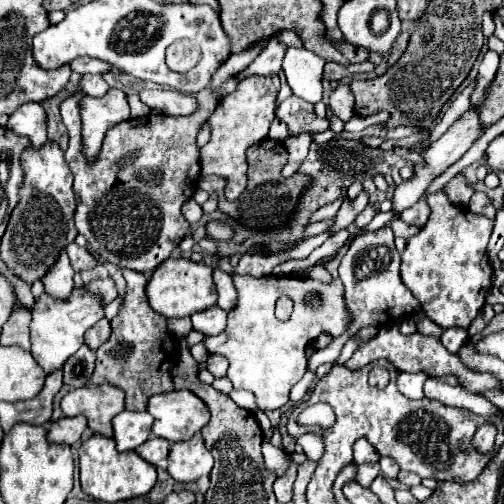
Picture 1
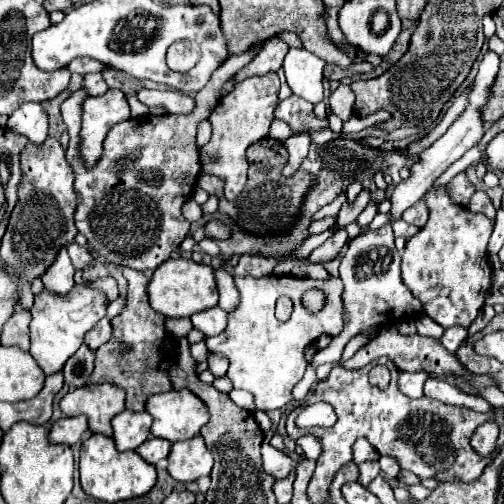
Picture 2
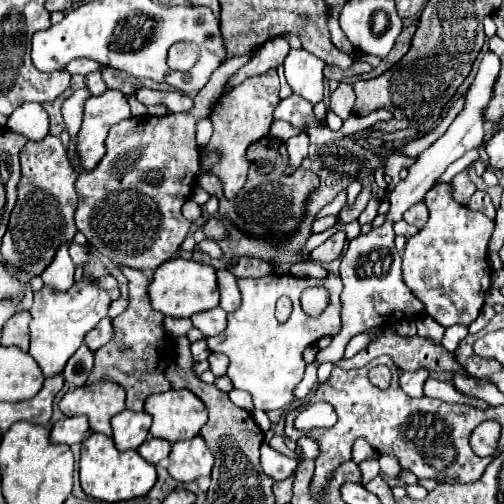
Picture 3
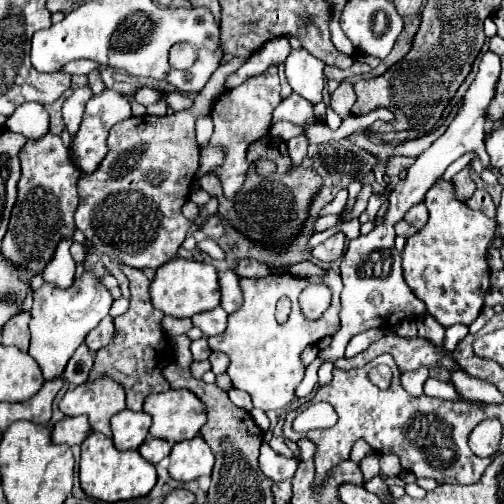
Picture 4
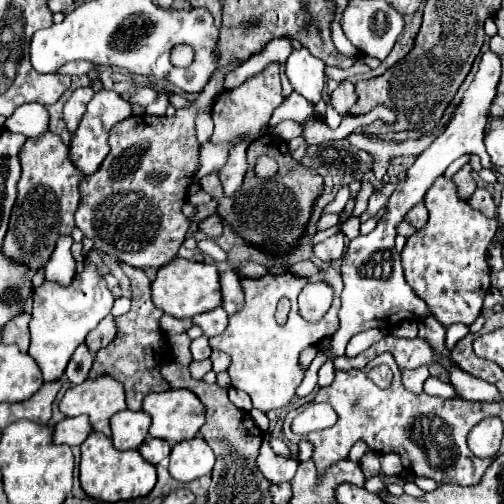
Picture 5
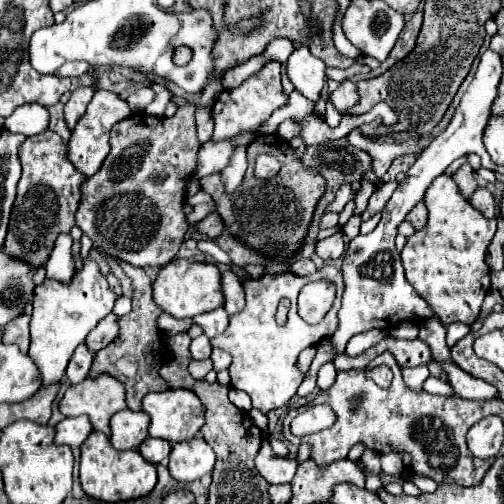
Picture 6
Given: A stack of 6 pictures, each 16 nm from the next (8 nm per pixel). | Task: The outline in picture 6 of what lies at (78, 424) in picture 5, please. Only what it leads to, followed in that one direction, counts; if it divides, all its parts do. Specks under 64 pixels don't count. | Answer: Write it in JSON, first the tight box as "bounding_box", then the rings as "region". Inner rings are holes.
{"bounding_box":[56,416,92,446],"region":[[[76,416],[76,418],[64,418],[56,426],[56,444],[66,444],[66,446],[80,446],[88,434],[92,432],[88,416]]]}

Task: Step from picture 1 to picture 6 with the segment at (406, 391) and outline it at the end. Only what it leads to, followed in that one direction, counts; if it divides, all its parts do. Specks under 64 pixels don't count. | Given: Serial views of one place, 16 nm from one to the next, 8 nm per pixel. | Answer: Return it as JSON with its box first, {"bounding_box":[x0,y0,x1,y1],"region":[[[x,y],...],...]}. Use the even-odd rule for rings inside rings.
{"bounding_box":[402,366,430,392],"region":[[[420,366],[420,368],[404,368],[402,376],[404,376],[404,384],[412,392],[422,392],[422,384],[430,374],[428,374],[428,366]]]}

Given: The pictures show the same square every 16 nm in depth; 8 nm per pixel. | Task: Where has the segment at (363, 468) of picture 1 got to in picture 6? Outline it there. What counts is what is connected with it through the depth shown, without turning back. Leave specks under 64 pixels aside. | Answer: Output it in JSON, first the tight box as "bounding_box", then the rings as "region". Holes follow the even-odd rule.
{"bounding_box":[362,450,380,474],"region":[[[366,450],[364,456],[362,456],[362,464],[364,464],[364,470],[368,474],[380,474],[380,458],[378,458],[378,452]]]}

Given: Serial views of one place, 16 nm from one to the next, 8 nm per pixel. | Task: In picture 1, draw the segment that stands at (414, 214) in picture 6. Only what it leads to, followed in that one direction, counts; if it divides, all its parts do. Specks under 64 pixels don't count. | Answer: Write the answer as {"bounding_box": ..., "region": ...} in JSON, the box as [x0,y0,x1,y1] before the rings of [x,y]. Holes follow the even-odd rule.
{"bounding_box":[400,200,430,228],"region":[[[418,200],[414,206],[406,208],[406,210],[400,214],[400,220],[404,220],[406,224],[414,224],[414,226],[422,228],[422,226],[426,224],[428,216],[430,216],[430,208],[428,208],[428,204],[426,204],[424,200]]]}

